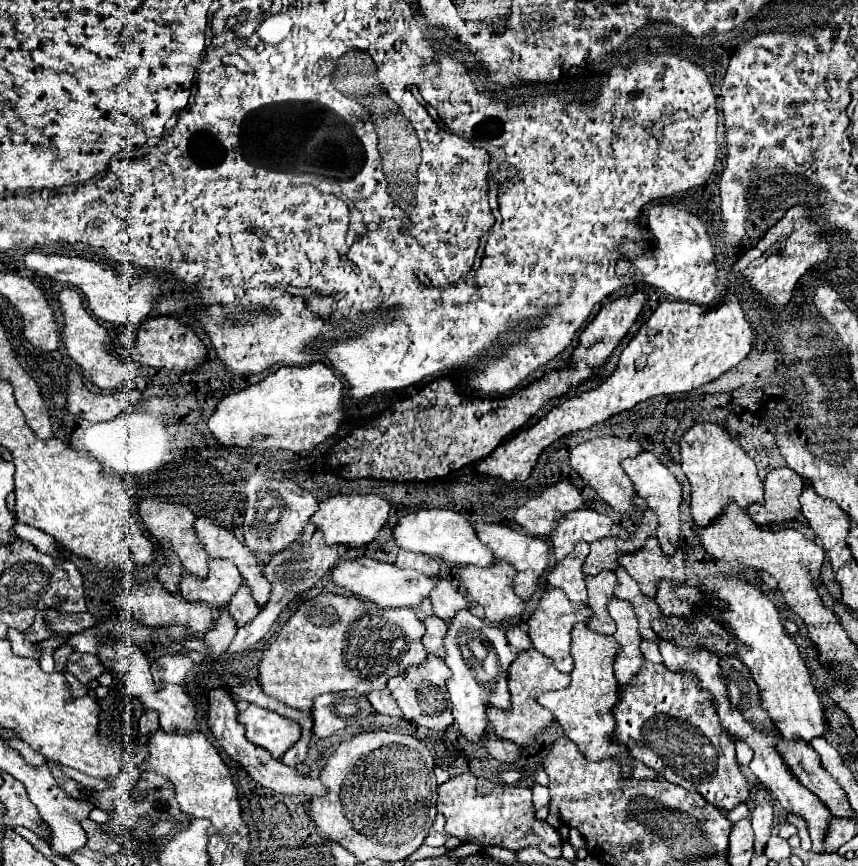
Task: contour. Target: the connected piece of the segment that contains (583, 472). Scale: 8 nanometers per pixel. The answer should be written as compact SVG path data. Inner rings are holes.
M597 437L597 439L589 439L585 443L579 443L577 447L571 449L569 455L569 463L571 467L579 473L579 477L595 489L595 493L607 501L615 511L619 513L631 513L633 507L633 499L635 499L635 489L633 483L629 481L627 473L621 467L621 461L627 457L635 457L637 453L641 453L643 447L633 441L633 439L621 439L621 437Z

